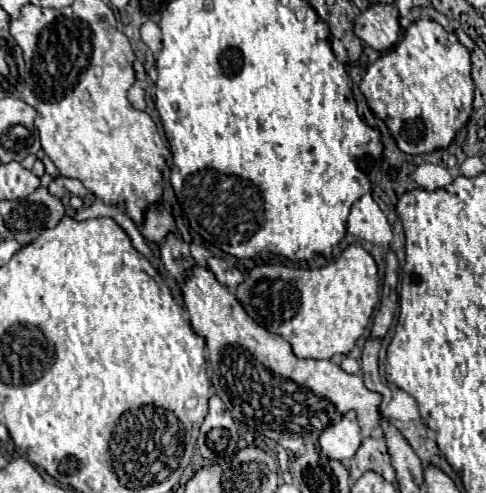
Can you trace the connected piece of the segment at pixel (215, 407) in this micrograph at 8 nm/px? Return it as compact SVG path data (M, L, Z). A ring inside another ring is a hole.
M213 395L209 399L209 415L205 417L203 425L201 425L201 441L205 439L205 435L213 429L213 427L225 427L225 429L233 429L233 419L231 419L231 413L225 409L223 401Z

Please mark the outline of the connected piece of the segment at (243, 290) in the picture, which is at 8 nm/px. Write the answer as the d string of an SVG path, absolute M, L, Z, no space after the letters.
M353 243L341 253L337 261L332 261L321 268L256 265L249 271L245 281L237 287L237 299L257 325L289 341L297 357L331 359L333 355L349 353L355 347L357 339L365 333L365 327L379 301L377 287L379 287L379 277L373 257L359 243Z

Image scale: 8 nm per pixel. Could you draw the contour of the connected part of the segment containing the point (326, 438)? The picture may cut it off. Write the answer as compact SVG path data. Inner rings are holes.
M349 411L343 415L341 423L325 429L317 439L319 455L325 459L345 461L355 455L361 445L361 431L357 425L357 413Z

